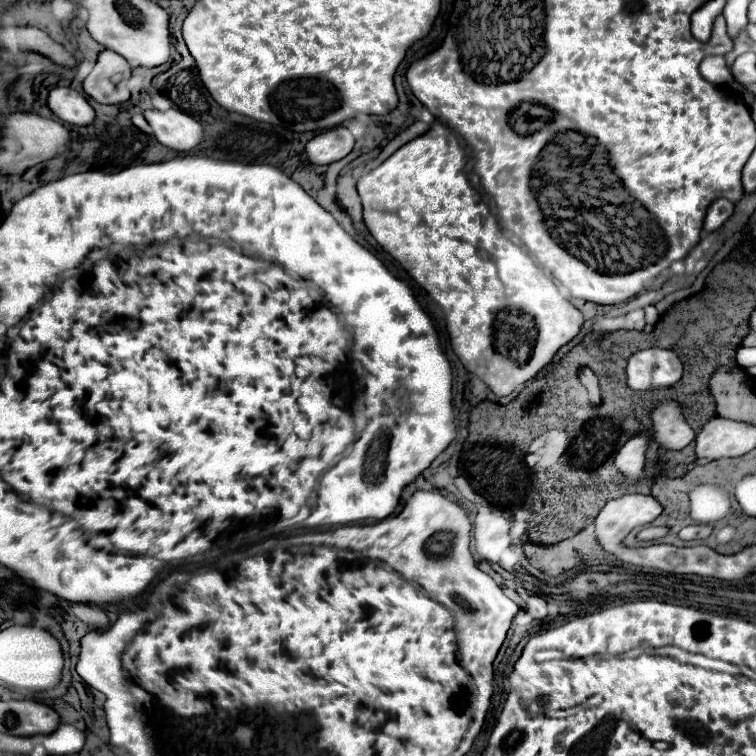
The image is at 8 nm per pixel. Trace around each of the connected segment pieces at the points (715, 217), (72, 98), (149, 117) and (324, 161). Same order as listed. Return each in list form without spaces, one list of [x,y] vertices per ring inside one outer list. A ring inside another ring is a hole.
[[[716,199],[708,209],[704,231],[716,231],[718,227],[722,227],[722,223],[732,215],[732,211],[734,211],[734,205],[728,199]]]
[[[54,87],[48,95],[48,107],[70,125],[90,125],[94,121],[94,109],[86,97],[70,87]]]
[[[150,109],[144,113],[144,117],[150,123],[154,137],[168,149],[192,151],[204,139],[204,127],[196,119],[178,109],[170,111]]]
[[[334,127],[318,133],[306,145],[308,161],[314,165],[330,165],[346,157],[354,147],[354,137],[346,127]]]

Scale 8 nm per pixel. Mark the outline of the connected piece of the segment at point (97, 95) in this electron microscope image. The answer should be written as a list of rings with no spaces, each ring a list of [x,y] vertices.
[[[104,49],[90,75],[84,79],[84,91],[98,103],[124,103],[130,99],[128,79],[128,61],[118,53]]]

